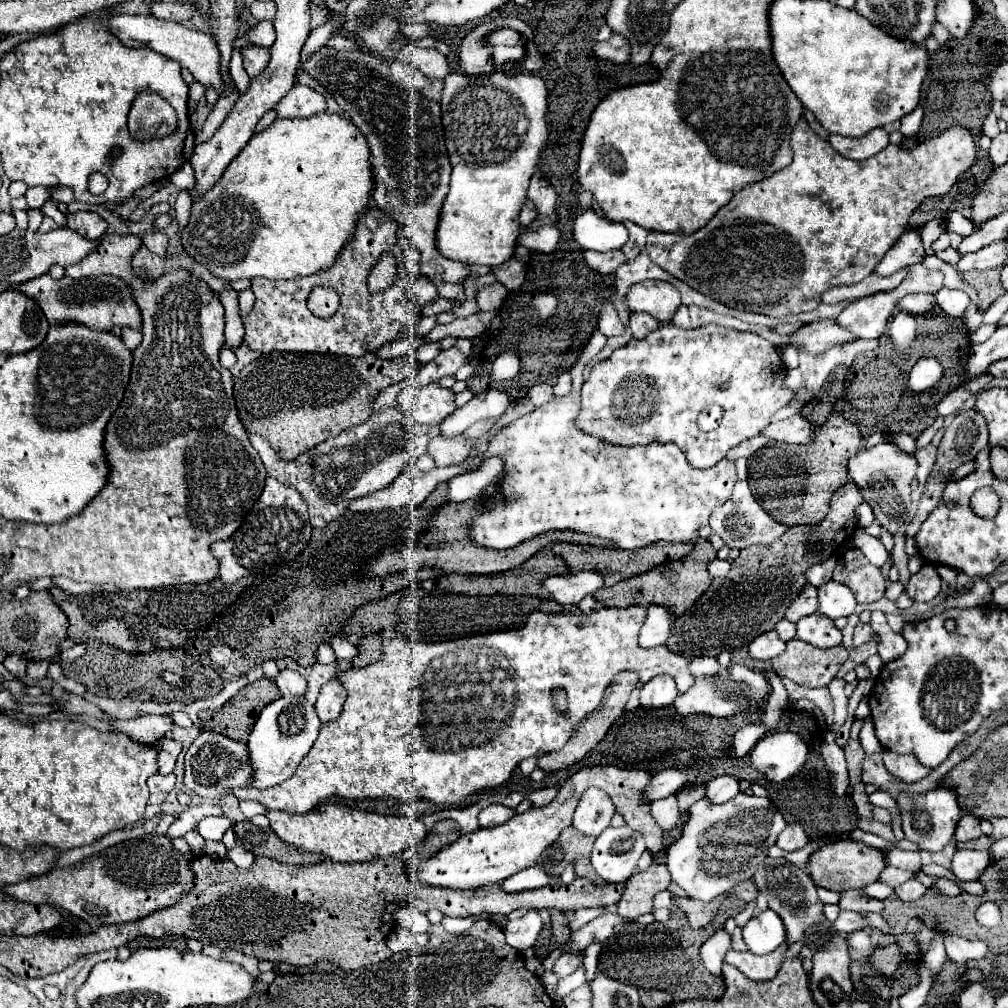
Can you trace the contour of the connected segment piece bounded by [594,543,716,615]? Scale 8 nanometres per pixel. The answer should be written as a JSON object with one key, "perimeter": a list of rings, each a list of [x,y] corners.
{"perimeter":[[[708,543],[708,559],[704,557],[706,553],[700,553],[700,549],[694,549],[688,557],[680,559],[680,561],[672,561],[672,563],[664,563],[658,565],[656,569],[636,575],[632,579],[624,579],[620,583],[616,583],[614,587],[602,587],[594,599],[600,601],[604,607],[630,607],[630,605],[640,605],[640,607],[648,607],[648,605],[662,605],[666,609],[670,609],[674,615],[682,615],[688,607],[694,605],[694,601],[708,589],[710,585],[710,575],[708,575],[708,563],[716,557],[716,551],[712,549],[712,545]]]}

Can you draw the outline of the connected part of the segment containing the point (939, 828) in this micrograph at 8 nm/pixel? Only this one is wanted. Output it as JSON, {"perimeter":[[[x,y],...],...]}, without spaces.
{"perimeter":[[[938,787],[934,791],[926,791],[920,795],[900,793],[896,799],[898,815],[902,819],[902,831],[906,839],[914,841],[924,851],[940,851],[954,835],[954,829],[960,821],[960,807],[956,801],[956,789]]]}

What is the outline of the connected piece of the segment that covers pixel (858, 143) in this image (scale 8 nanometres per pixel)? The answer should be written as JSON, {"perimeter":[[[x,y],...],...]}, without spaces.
{"perimeter":[[[876,129],[872,133],[866,133],[864,137],[842,137],[842,135],[830,135],[828,139],[832,143],[832,147],[848,157],[848,159],[868,159],[872,155],[876,155],[878,151],[882,151],[888,145],[888,133],[884,129]]]}

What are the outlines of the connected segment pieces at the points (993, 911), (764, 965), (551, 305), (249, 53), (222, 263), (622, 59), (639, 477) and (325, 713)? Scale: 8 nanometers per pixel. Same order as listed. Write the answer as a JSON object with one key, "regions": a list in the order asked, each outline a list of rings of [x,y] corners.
{"regions":[[[[992,901],[982,903],[978,907],[978,911],[976,911],[976,919],[984,927],[996,927],[1000,923],[1000,909],[998,909],[998,905],[992,903]]],[[[782,943],[778,949],[774,949],[772,953],[766,953],[766,955],[752,955],[750,951],[744,951],[744,953],[728,951],[724,961],[734,965],[736,969],[740,969],[752,981],[770,981],[776,977],[778,969],[784,961],[786,949],[788,949],[788,945]]],[[[540,293],[536,299],[534,299],[534,307],[540,309],[540,317],[542,319],[548,319],[550,315],[554,315],[554,311],[557,311],[558,300],[551,293]]],[[[254,45],[254,47],[248,47],[248,49],[242,49],[242,57],[244,57],[246,73],[250,75],[250,79],[254,79],[254,77],[258,77],[268,67],[270,49]]],[[[330,111],[316,113],[314,117],[306,117],[306,119],[276,119],[270,127],[262,129],[260,133],[256,133],[252,137],[252,141],[248,141],[248,145],[240,151],[240,157],[236,157],[236,161],[232,161],[232,165],[228,165],[228,169],[224,171],[224,177],[212,187],[212,193],[208,193],[208,197],[204,197],[204,201],[198,201],[196,205],[192,205],[192,215],[190,215],[186,229],[180,235],[180,243],[196,259],[196,263],[204,265],[210,273],[214,273],[216,277],[226,279],[226,281],[254,279],[254,277],[266,277],[272,281],[280,281],[280,279],[298,279],[298,277],[314,275],[318,271],[332,267],[336,263],[336,257],[340,255],[340,251],[352,241],[356,223],[358,223],[360,215],[368,209],[372,191],[374,191],[374,175],[372,175],[372,165],[370,165],[370,147],[368,147],[366,137],[362,135],[362,131],[350,119],[346,119],[338,113],[330,113]]],[[[612,35],[608,41],[596,43],[594,53],[596,53],[596,57],[600,57],[604,61],[626,63],[628,61],[628,41],[624,41],[624,37],[620,37],[620,35]]],[[[580,363],[572,369],[572,377],[574,387],[566,397],[552,399],[530,415],[520,417],[490,441],[484,459],[490,455],[504,457],[506,467],[498,479],[498,492],[495,492],[495,483],[488,485],[482,492],[486,511],[476,517],[470,527],[472,541],[488,549],[510,549],[534,535],[570,529],[576,533],[614,541],[616,547],[630,551],[656,541],[694,543],[698,529],[708,525],[708,517],[714,513],[714,509],[724,505],[732,495],[736,481],[734,461],[722,459],[710,469],[694,469],[676,445],[652,443],[640,447],[614,447],[606,441],[580,433],[574,425],[580,413],[580,389],[584,383]]],[[[332,679],[330,683],[326,683],[318,695],[316,701],[316,711],[318,711],[318,719],[322,723],[334,721],[340,713],[342,713],[342,705],[346,701],[346,693],[344,689],[340,689],[340,683],[336,679]]]]}

